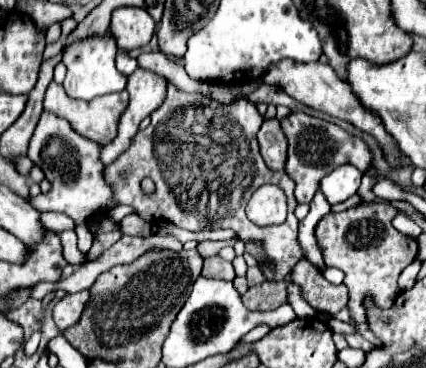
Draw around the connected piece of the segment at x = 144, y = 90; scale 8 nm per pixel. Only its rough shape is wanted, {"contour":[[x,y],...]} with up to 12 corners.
{"contour":[[137,69],[127,81],[131,99],[119,135],[101,147],[103,165],[129,147],[141,119],[161,107],[167,81]]}

